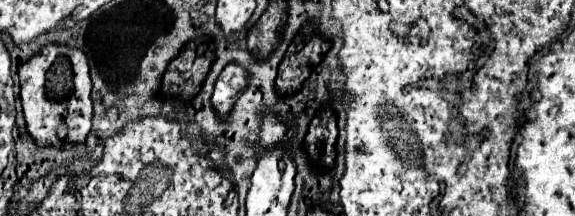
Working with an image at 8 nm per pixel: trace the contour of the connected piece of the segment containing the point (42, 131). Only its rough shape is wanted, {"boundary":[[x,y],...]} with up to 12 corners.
{"boundary":[[48,44],[20,66],[38,146],[86,140],[92,82],[82,50]]}

